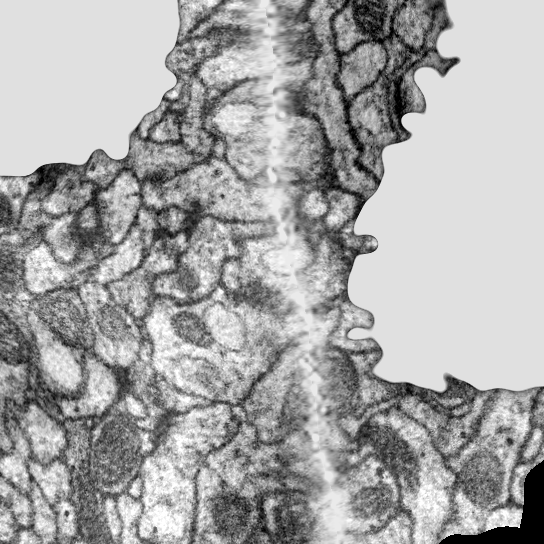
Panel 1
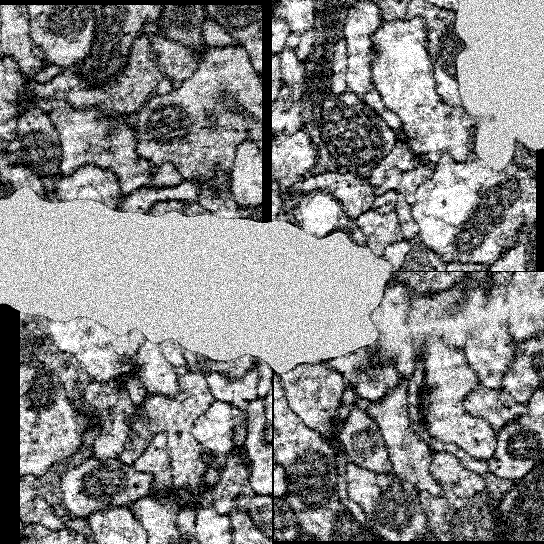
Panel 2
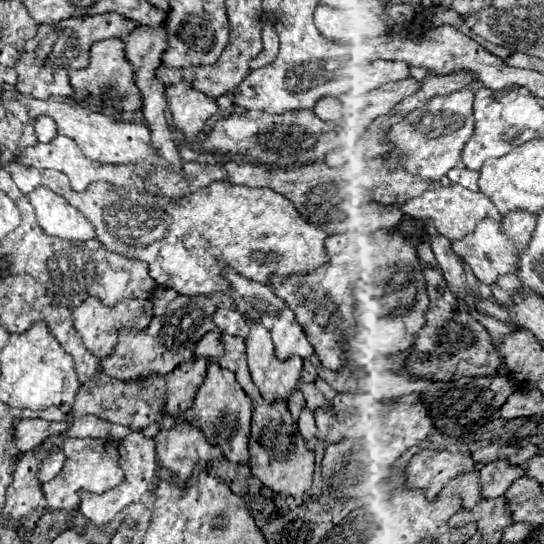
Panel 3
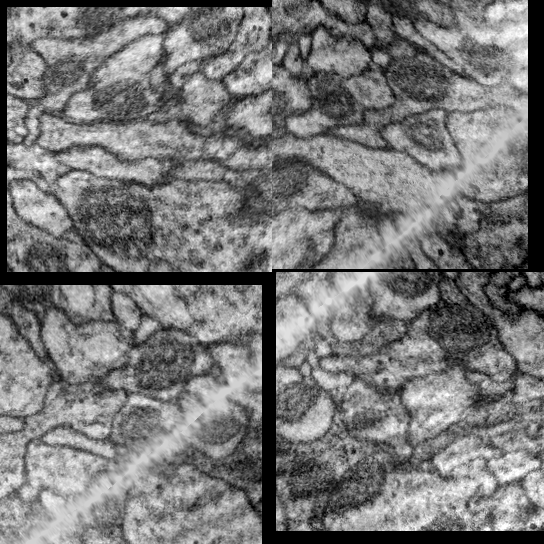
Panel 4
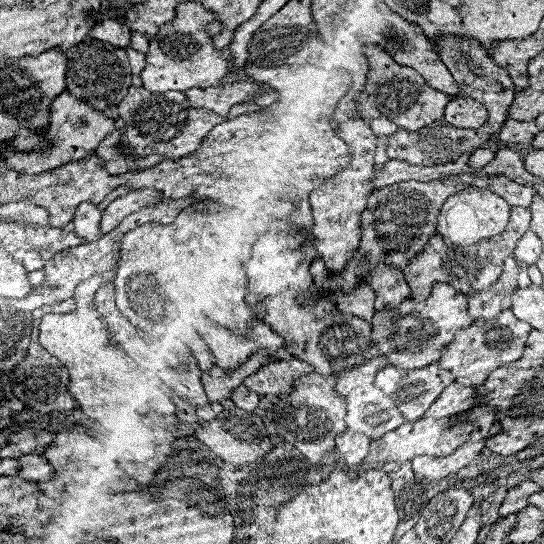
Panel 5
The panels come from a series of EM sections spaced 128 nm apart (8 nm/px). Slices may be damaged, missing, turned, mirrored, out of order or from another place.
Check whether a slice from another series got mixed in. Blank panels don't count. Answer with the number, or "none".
none

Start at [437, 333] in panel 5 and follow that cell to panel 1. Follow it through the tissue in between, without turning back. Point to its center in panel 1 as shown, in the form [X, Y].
[238, 63]

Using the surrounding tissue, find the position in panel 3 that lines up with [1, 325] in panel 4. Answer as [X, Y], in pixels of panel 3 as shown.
[37, 317]

